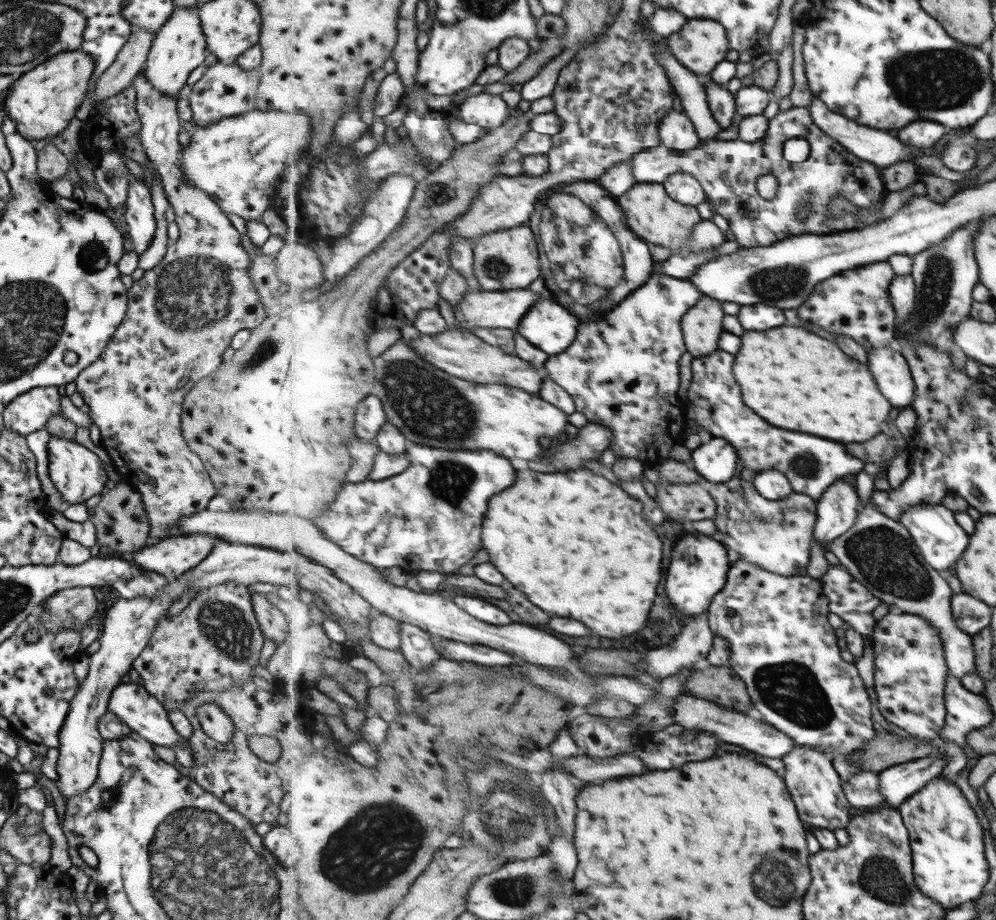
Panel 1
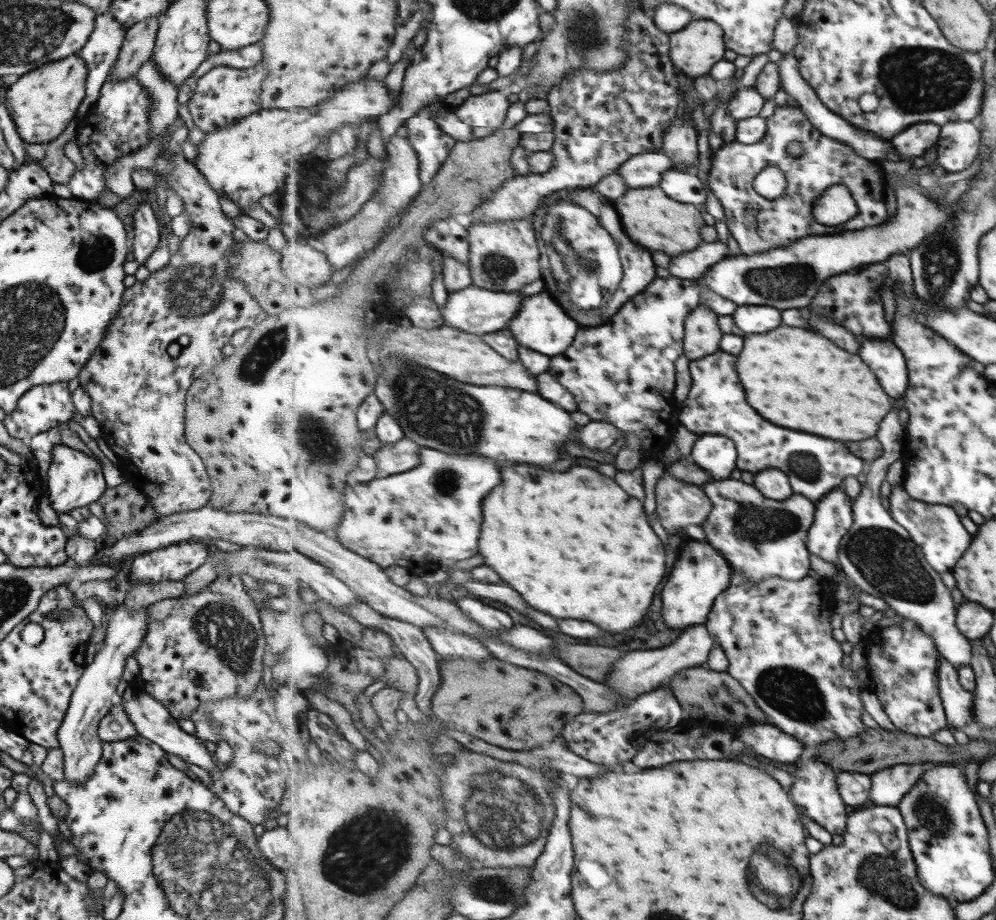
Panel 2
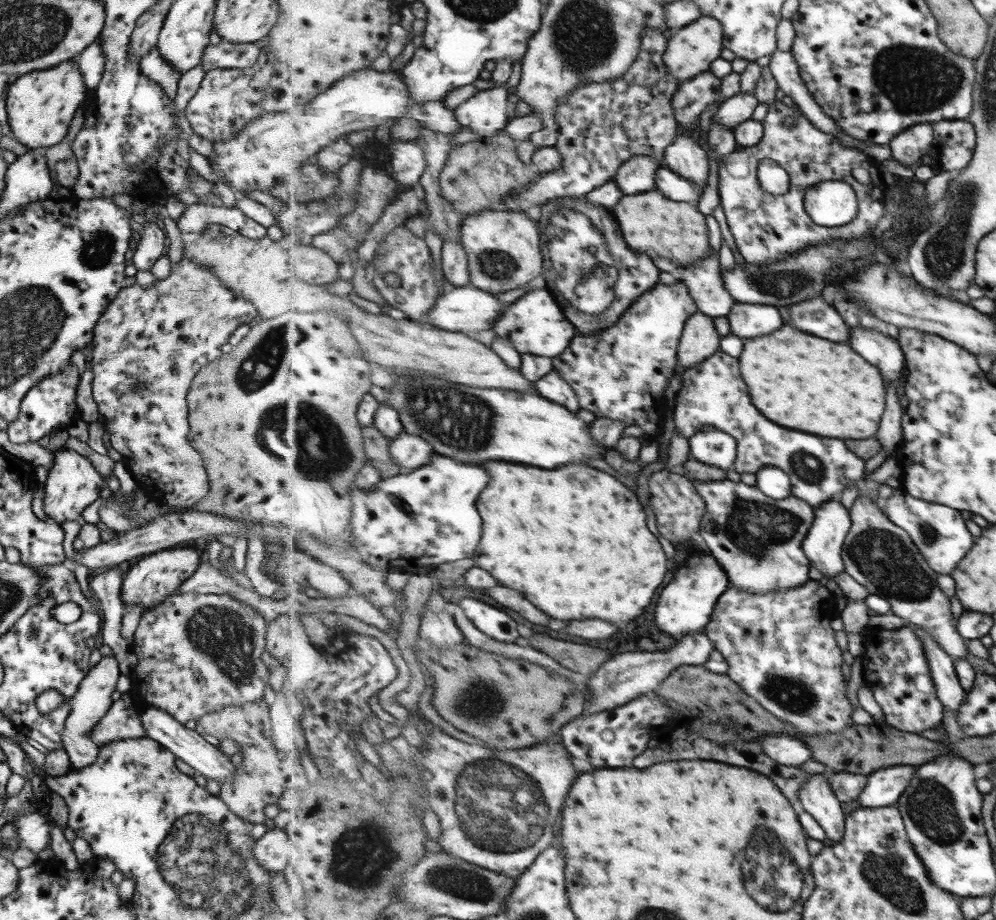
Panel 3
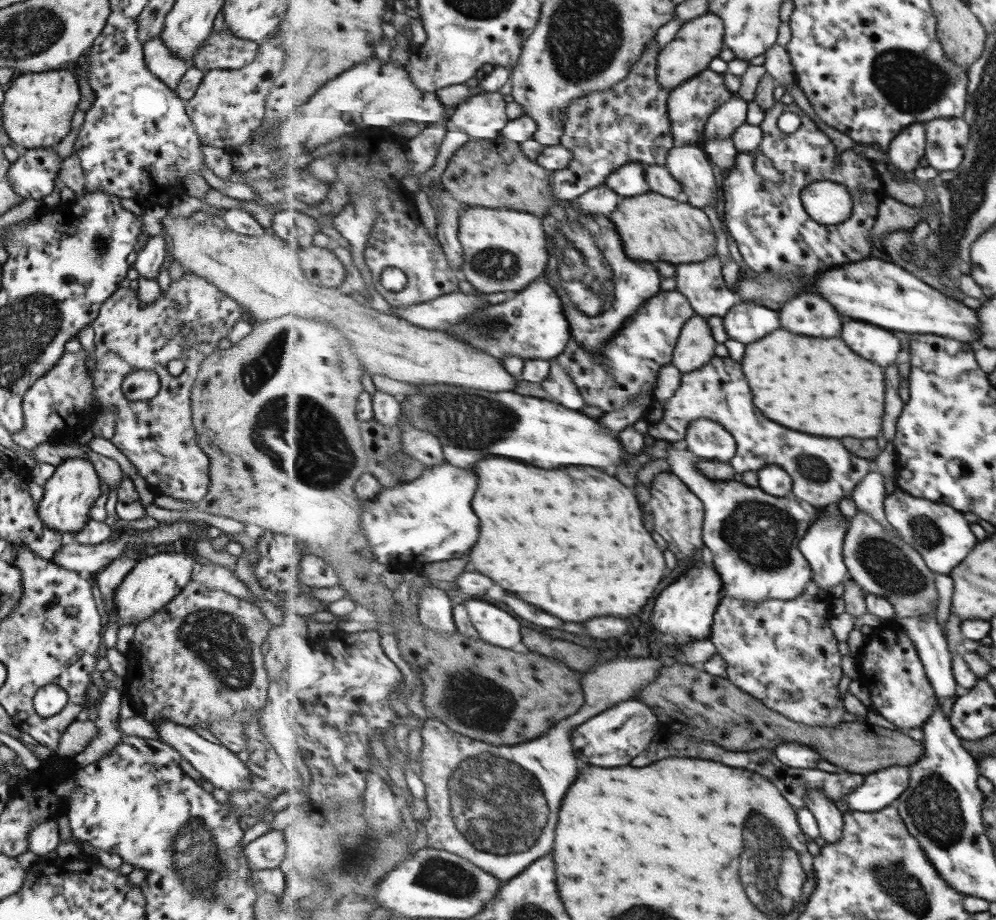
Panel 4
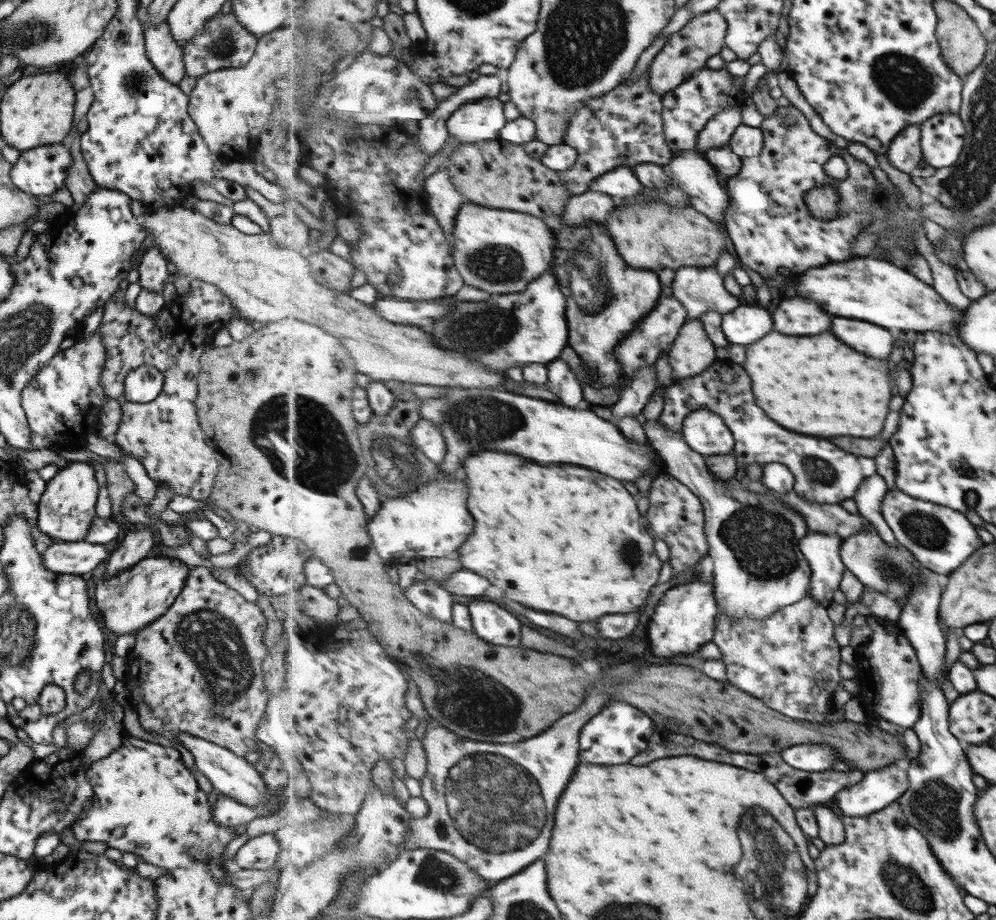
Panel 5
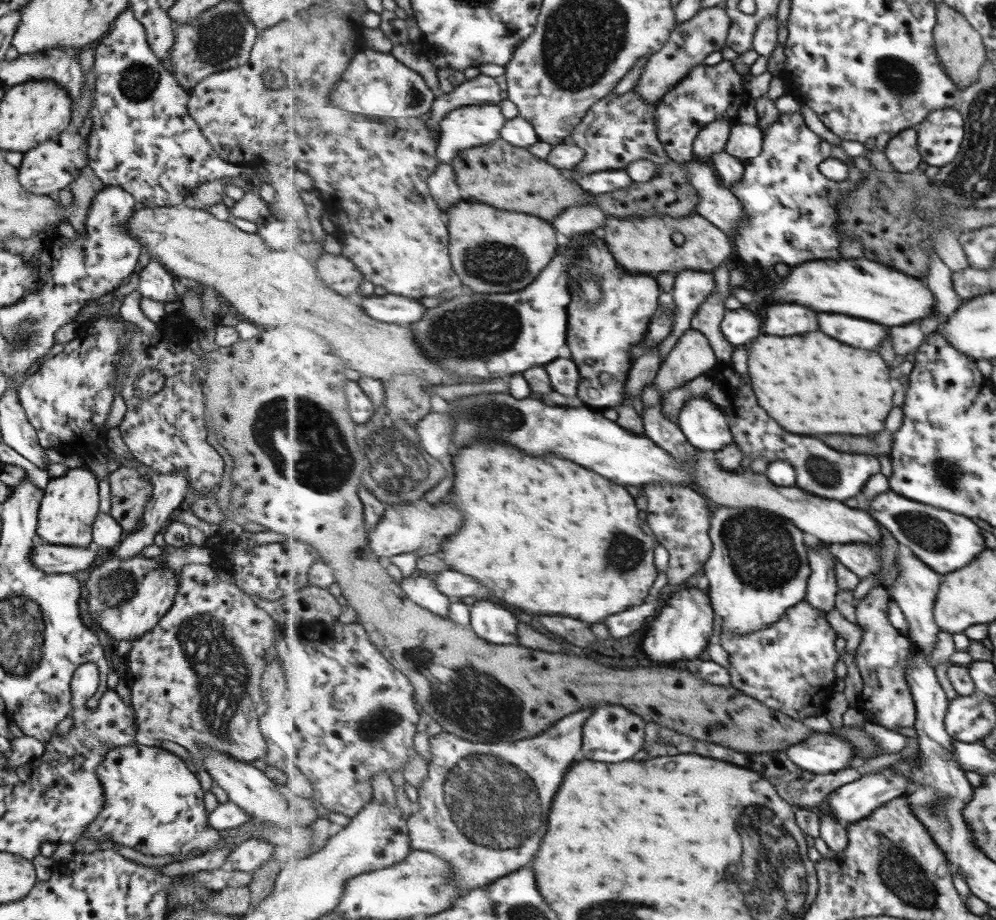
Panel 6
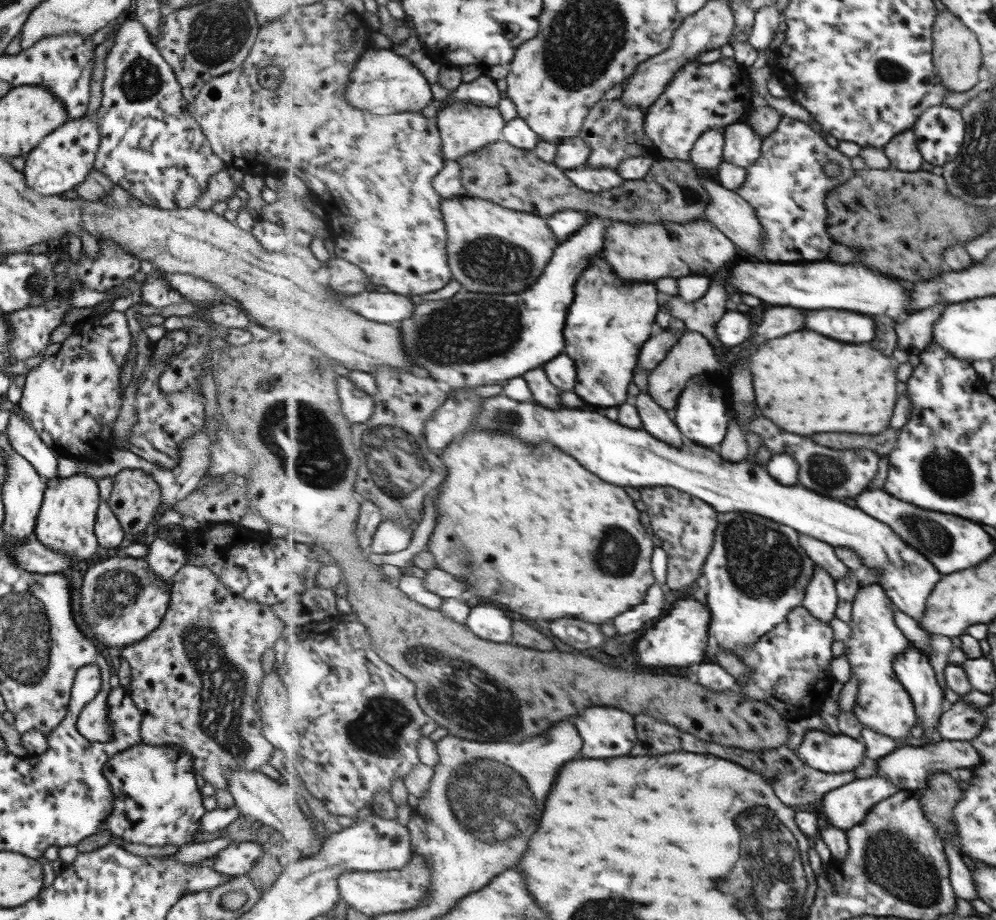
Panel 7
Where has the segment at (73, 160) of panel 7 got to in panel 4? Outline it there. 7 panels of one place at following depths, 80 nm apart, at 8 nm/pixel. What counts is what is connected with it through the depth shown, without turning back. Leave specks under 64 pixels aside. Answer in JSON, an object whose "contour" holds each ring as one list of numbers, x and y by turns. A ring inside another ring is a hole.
{"contour":[[53,145,22,150,6,172,7,182,17,196,41,199,53,190,53,178,58,178,61,162]]}

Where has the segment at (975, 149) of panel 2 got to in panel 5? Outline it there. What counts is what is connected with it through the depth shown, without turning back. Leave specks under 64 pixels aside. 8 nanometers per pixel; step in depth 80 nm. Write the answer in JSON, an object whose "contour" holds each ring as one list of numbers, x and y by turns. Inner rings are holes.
{"contour":[[935,115,922,126,922,150,925,162,935,170,951,167,964,146,963,122,957,115]]}

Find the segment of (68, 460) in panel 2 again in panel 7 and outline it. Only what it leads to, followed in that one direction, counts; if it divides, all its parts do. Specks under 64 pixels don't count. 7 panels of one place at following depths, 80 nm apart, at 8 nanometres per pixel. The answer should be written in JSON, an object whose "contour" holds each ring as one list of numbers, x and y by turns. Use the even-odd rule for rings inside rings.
{"contour":[[81,473,73,476,45,480,46,487,40,509,32,530,34,539,72,559,85,562,88,558,99,558,101,548,96,541,93,525,100,503,95,479]]}

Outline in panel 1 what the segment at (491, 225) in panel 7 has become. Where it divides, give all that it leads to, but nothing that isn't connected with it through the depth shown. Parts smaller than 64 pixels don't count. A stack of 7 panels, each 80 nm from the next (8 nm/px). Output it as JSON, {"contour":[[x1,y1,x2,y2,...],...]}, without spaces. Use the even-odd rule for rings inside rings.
{"contour":[[529,224,513,229,497,231,482,236,474,243,474,267,483,290,501,292,513,291,531,286,541,276,539,250,535,232]]}

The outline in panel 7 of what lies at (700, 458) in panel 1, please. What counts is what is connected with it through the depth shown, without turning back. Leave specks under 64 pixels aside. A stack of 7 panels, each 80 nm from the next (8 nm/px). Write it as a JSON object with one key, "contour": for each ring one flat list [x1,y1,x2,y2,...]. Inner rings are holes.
{"contour":[[707,374,695,376,682,391,676,408,676,424,685,437,693,442,711,449,718,449,726,439,730,428,730,422,734,418,731,407,726,403,724,394,714,382,711,382]]}

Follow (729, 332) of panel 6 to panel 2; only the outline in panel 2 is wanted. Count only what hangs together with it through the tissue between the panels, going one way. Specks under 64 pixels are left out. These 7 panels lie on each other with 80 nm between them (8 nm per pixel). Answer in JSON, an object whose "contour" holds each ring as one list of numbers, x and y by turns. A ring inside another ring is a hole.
{"contour":[[738,305,732,315,745,334,763,334,781,326,781,310,773,306]]}

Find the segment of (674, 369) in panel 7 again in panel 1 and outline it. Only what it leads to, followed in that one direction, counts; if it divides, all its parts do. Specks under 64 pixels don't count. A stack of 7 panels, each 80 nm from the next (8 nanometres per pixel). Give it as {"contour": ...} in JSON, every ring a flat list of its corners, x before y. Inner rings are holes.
{"contour":[[707,296,682,318,684,340,693,357,707,356,719,350,725,318,721,301]]}

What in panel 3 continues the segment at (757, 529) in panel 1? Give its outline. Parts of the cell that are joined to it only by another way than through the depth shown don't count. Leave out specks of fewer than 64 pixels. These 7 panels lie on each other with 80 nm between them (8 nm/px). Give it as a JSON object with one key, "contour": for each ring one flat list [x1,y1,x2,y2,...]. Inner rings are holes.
{"contour":[[692,480,707,503,707,514,703,516,700,534,710,553,722,564,731,580,730,588,739,588,749,594,767,594,769,591,791,590,809,582,812,562,804,549,804,540,816,517,815,506,792,494,789,498,775,500,767,496,757,485,743,482,703,482]]}

